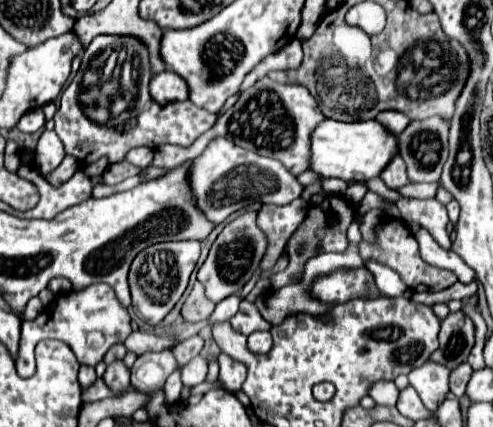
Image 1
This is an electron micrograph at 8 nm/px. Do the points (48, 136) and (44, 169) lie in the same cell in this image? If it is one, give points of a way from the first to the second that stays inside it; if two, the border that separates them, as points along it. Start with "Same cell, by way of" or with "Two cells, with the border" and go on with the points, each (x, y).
Same cell, by way of (48, 153)

